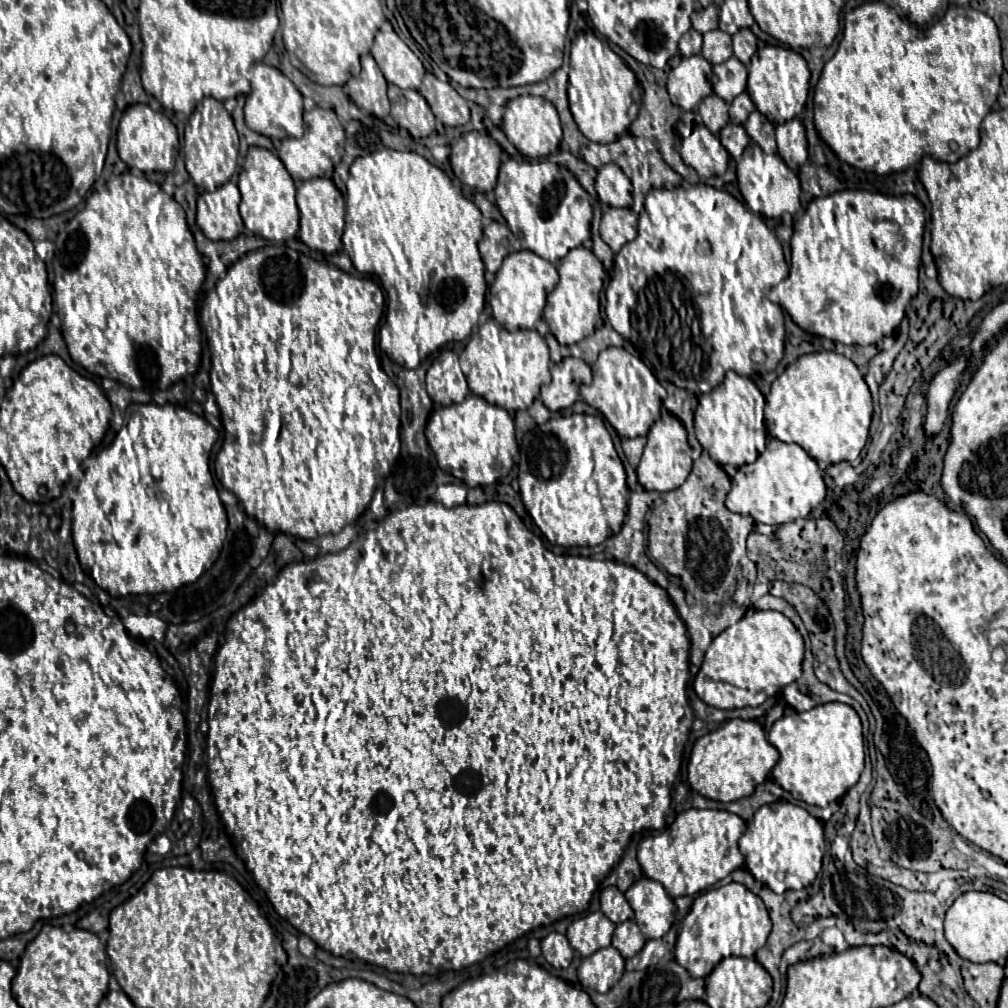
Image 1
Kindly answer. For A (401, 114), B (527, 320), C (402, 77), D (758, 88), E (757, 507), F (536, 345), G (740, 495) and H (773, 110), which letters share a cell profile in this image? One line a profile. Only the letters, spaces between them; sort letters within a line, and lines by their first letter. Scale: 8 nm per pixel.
A
B
C
D H
E G
F

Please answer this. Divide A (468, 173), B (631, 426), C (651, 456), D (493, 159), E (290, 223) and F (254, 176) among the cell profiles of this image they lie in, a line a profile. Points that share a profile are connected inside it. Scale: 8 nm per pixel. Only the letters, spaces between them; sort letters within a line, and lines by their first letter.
A D
B
C
E F

